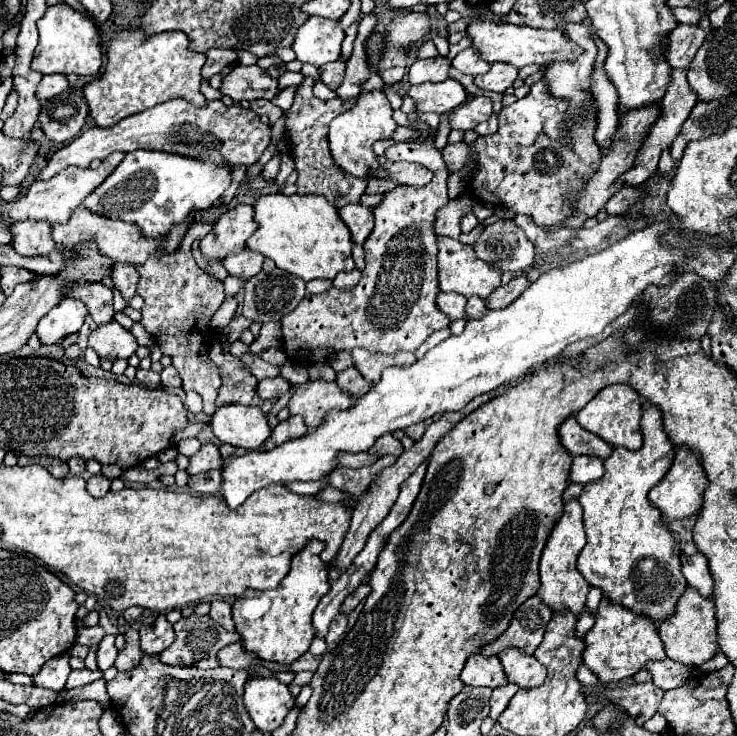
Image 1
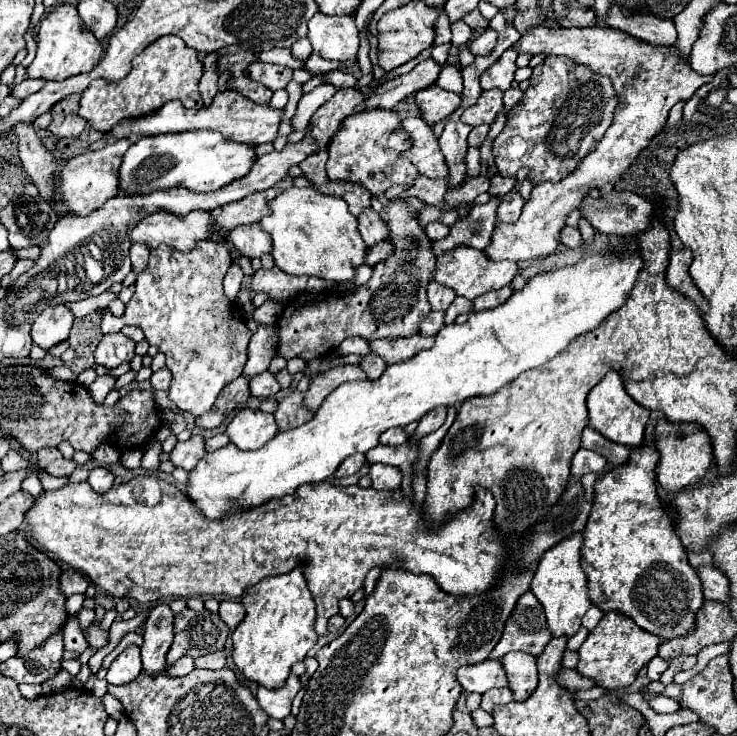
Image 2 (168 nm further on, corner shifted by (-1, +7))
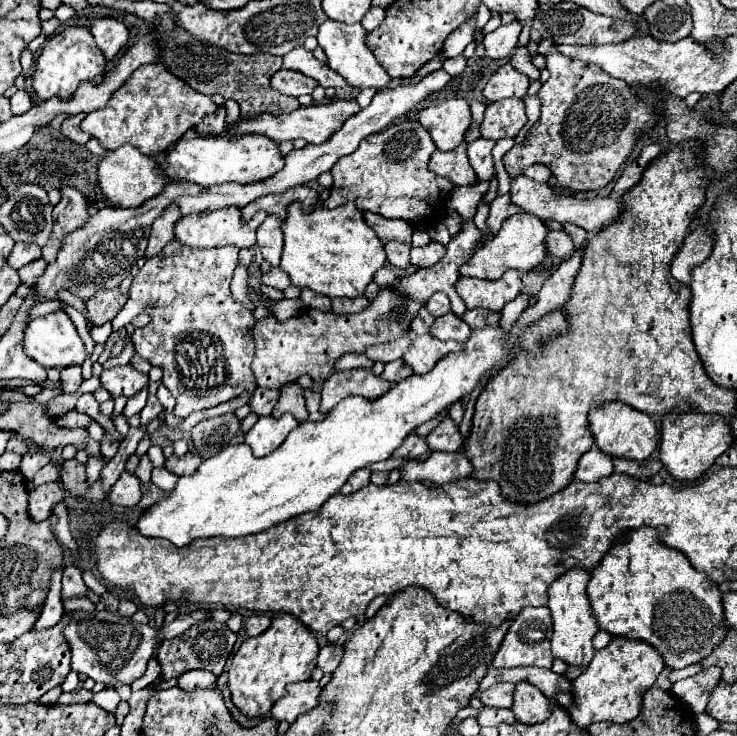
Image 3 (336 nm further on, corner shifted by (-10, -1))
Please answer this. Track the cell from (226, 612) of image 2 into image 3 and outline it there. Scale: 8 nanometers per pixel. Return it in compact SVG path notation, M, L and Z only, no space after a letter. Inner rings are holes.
M257 613L257 615L245 617L245 621L243 621L243 631L245 631L249 637L255 637L255 635L263 633L269 625L271 625L271 617L269 617L269 615L263 615L263 613Z

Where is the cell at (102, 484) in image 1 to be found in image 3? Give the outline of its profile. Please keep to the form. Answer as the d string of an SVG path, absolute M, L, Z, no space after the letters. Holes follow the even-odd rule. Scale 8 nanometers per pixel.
M123 471L121 477L111 485L107 501L121 507L133 507L141 499L141 481L137 475Z

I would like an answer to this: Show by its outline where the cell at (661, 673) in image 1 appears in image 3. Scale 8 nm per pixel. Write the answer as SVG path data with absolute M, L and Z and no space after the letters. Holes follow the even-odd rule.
M709 667L693 677L677 681L671 687L671 693L679 697L679 703L687 705L687 709L691 709L693 713L703 713L707 705L707 691L717 685L719 677L721 677L721 669Z

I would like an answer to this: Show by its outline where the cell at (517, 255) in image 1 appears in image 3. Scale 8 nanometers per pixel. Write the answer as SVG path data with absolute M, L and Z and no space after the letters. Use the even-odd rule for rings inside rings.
M525 175L511 179L509 195L511 195L511 201L515 201L515 205L519 205L519 209L523 213L531 213L535 217L541 217L541 221L551 219L551 221L559 221L559 223L575 223L589 233L597 233L597 231L613 225L615 221L619 221L619 215L623 213L623 201L621 199L613 199L613 197L577 199L577 197L569 197L569 195L557 195L547 183L539 185Z

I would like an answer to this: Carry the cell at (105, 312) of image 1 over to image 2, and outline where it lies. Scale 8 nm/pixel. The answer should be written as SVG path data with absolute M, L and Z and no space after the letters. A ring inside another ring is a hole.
M202 241L190 253L154 247L150 249L148 267L138 273L136 291L126 303L124 315L115 317L109 309L104 309L101 317L104 334L120 332L125 326L144 331L146 341L166 355L166 367L172 371L168 399L180 411L192 415L210 411L218 393L242 375L248 361L252 331L244 325L238 307L222 289L222 279L230 263L230 249L216 241Z

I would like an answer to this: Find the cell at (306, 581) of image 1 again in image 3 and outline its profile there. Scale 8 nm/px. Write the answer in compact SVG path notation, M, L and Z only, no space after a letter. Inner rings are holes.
M275 613L271 627L257 637L249 637L237 649L229 667L229 691L233 703L249 717L259 717L271 711L273 703L287 693L289 683L307 681L315 669L319 653L317 637L293 613Z

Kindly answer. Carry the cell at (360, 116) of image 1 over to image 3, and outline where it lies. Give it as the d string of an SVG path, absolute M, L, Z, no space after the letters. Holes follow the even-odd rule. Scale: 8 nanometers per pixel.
M403 121L387 127L385 131L373 133L359 143L359 149L351 155L341 157L331 169L333 187L331 197L325 201L329 209L355 203L361 211L373 211L387 219L405 219L419 225L425 219L437 219L439 211L453 189L447 179L437 177L427 169L427 161L435 145L431 135L419 121Z

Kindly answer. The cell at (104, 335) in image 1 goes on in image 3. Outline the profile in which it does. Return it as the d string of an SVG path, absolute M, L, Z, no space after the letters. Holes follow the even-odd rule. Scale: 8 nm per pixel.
M133 365L125 367L113 367L101 373L101 385L111 391L113 395L135 395L149 383L147 373L137 371Z

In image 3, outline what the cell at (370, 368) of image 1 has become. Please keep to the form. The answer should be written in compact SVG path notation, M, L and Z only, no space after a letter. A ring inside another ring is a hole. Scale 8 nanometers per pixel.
M417 335L413 339L413 345L403 355L405 365L413 369L413 373L427 373L441 357L445 357L451 351L463 349L463 343L459 341L439 341L431 335Z

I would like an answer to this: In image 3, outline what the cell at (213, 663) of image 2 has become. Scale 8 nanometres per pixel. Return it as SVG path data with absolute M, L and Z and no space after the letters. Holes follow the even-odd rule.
M193 669L193 671L187 671L179 677L179 687L181 689L201 689L201 687L211 687L213 683L217 681L217 675L213 673L207 673L205 669Z

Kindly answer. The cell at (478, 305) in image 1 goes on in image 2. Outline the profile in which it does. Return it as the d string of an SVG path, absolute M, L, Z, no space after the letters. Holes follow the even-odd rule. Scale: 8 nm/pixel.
M456 297L456 299L452 301L452 305L444 311L444 323L446 323L446 325L454 323L454 319L456 319L460 313L472 313L470 305L472 305L472 301L466 301L464 297Z

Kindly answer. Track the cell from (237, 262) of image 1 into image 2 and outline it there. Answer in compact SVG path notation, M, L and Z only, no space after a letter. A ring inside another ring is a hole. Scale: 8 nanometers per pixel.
M260 223L238 225L238 229L232 229L230 233L230 241L248 259L272 253L272 237L260 227Z

